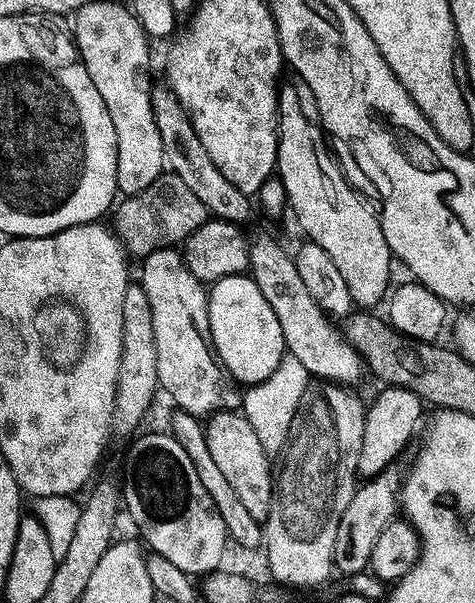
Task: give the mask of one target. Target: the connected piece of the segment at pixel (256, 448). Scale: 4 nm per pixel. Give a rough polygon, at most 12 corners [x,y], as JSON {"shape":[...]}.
{"shape":[[248,419],[208,430],[209,446],[251,519],[275,500],[275,465]]}

